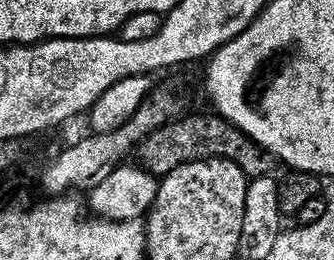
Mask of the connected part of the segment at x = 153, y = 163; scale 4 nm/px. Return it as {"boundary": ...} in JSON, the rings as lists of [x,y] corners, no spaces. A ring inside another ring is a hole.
{"boundary":[[[218,115],[182,117],[172,120],[170,124],[163,125],[155,133],[149,134],[139,145],[137,156],[139,155],[141,159],[139,161],[146,172],[162,179],[179,165],[190,161],[207,161],[211,157],[238,161],[239,166],[248,175],[267,175],[272,172],[271,168],[276,168],[277,162],[267,150],[262,149],[256,141],[245,140],[241,130],[236,125],[230,125],[225,118]]]}

